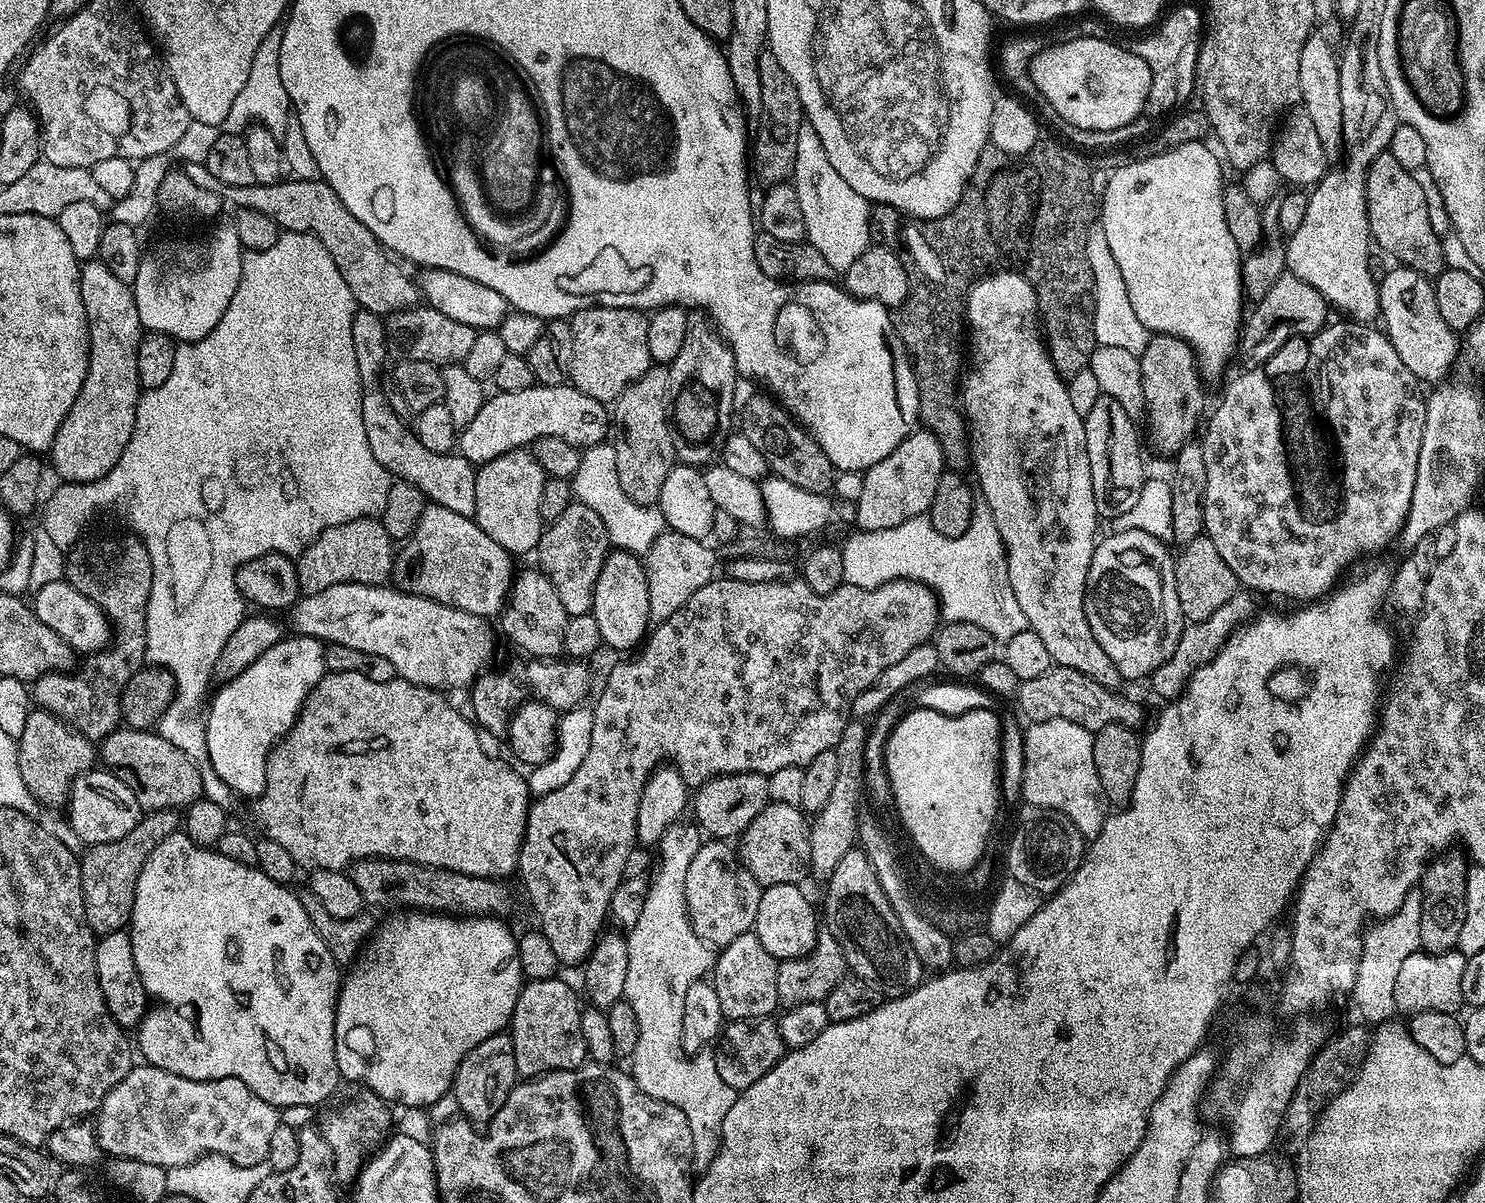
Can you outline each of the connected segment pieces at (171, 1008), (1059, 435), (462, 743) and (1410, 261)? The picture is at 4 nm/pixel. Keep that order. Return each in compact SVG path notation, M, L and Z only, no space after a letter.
M183 831L166 837L162 842L158 842L158 846L154 846L150 858L146 858L138 874L130 917L134 966L138 966L138 974L149 997L153 1001L161 1000L164 1003L157 1008L156 1005L149 1007L138 1025L138 1031L135 1033L137 1036L134 1036L139 1055L141 1052L149 1065L194 1080L218 1080L233 1076L241 1079L258 1098L272 1104L277 1110L308 1108L311 1104L320 1104L335 1094L336 1087L342 1084L334 1050L336 996L340 993L342 972L330 950L326 950L326 942L318 938L310 918L306 918L306 910L299 895L295 891L292 893L292 890L291 887L266 878L266 874L259 867L243 865L233 858L224 857L217 850L197 846Z
M993 272L972 285L968 291L966 301L966 367L962 372L962 379L958 384L958 408L962 413L963 423L966 425L966 439L970 453L970 464L976 467L976 480L978 492L982 495L983 503L993 514L994 522L998 526L998 534L1004 543L1004 552L1008 555L1008 577L1010 586L1014 590L1014 598L1018 598L1018 606L1022 606L1022 614L1026 614L1026 622L1029 629L1042 638L1046 645L1046 651L1050 653L1053 665L1070 670L1078 670L1078 674L1086 674L1086 678L1092 678L1104 688L1109 690L1119 689L1122 677L1118 666L1110 662L1106 650L1098 646L1098 638L1094 638L1094 630L1090 630L1090 622L1086 618L1086 606L1084 605L1084 591L1086 590L1086 574L1090 570L1092 555L1098 543L1096 536L1096 524L1098 525L1098 513L1096 511L1096 491L1090 482L1090 458L1086 458L1086 430L1084 418L1074 410L1070 403L1068 385L1056 373L1052 360L1048 357L1047 347L1042 339L1042 325L1040 314L1036 310L1036 295L1026 282L1024 276L1017 272Z
M328 672L325 676L316 683L313 688L308 691L308 697L304 700L302 710L298 714L298 718L294 722L294 726L286 733L272 753L268 756L268 765L266 766L266 786L262 790L262 794L255 797L256 804L256 820L264 827L263 835L269 840L278 842L278 846L290 853L290 858L294 858L294 862L301 869L315 870L334 870L335 872L343 872L349 866L356 863L357 860L370 860L379 858L381 860L405 860L406 862L414 862L415 864L425 864L431 868L445 868L446 870L454 870L458 874L470 874L478 878L508 878L508 875L517 871L520 863L520 843L524 841L524 827L526 826L526 818L528 817L528 805L530 803L530 793L528 791L528 781L523 775L519 776L514 769L508 764L503 764L503 759L488 757L482 746L480 745L481 733L478 731L477 725L471 720L467 720L460 713L459 707L455 703L453 705L447 700L443 691L427 688L421 684L415 684L409 680L394 679L390 682L370 682L370 678L366 678L366 674L358 674L357 672Z
M1387 150L1376 155L1374 162L1370 162L1366 174L1366 206L1368 207L1368 231L1371 239L1388 256L1393 256L1397 265L1418 270L1424 276L1434 278L1446 267L1444 261L1444 240L1442 236L1434 232L1430 226L1429 211L1426 210L1425 195L1422 189L1414 182L1414 174L1406 170L1394 159L1394 154Z

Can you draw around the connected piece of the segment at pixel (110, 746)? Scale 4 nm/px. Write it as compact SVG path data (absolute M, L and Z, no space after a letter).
M118 726L98 744L98 756L103 767L113 772L138 798L138 806L148 812L163 808L183 810L205 795L206 786L200 778L200 768L178 746L166 742L159 731Z

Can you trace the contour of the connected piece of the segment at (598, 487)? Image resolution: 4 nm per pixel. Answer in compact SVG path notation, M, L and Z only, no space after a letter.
M605 442L583 449L578 470L570 478L572 495L582 506L590 506L606 526L606 534L613 549L644 554L666 525L656 506L639 504L626 498L626 490L618 482L615 443Z

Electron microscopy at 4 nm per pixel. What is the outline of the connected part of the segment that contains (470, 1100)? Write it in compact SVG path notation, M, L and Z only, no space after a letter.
M504 1032L492 1035L466 1054L453 1076L451 1093L454 1094L459 1113L478 1126L487 1124L498 1112L515 1088L518 1077L514 1066L513 1042Z

